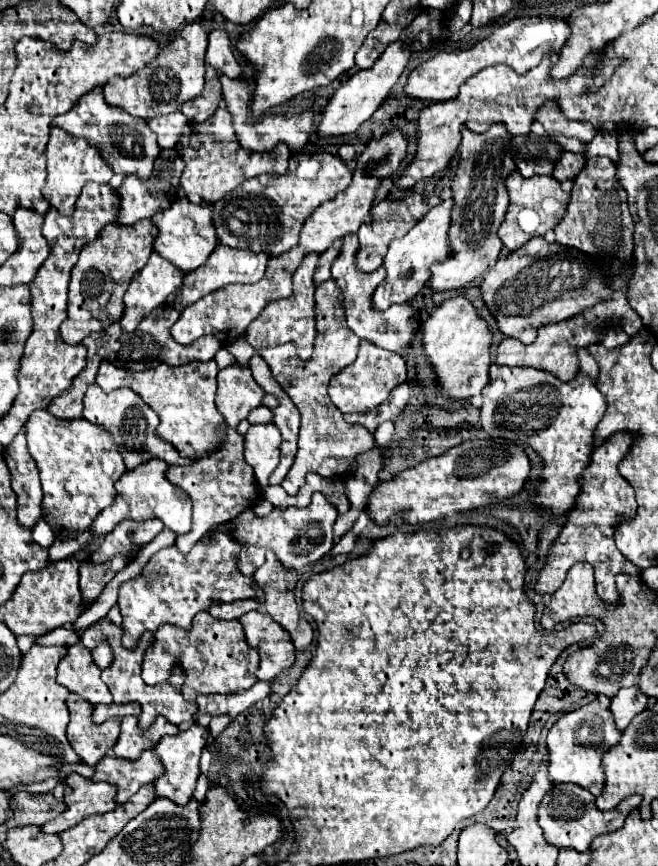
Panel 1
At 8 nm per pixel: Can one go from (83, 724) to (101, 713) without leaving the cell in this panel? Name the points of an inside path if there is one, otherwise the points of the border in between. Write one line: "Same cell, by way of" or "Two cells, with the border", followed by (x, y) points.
Two cells, with the border (94, 704), (94, 709), (92, 712), (93, 723), (100, 725), (106, 723), (109, 719), (114, 718), (118, 719), (120, 722)

